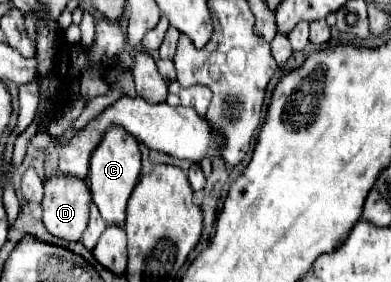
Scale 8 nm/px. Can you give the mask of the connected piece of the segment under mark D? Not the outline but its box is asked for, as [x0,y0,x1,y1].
[42,173,92,243]

